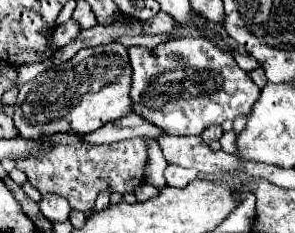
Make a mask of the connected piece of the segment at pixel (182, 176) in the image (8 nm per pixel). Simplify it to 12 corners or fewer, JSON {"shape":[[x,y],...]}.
{"shape":[[168,166],[164,172],[168,186],[188,186],[196,180],[194,170]]}

